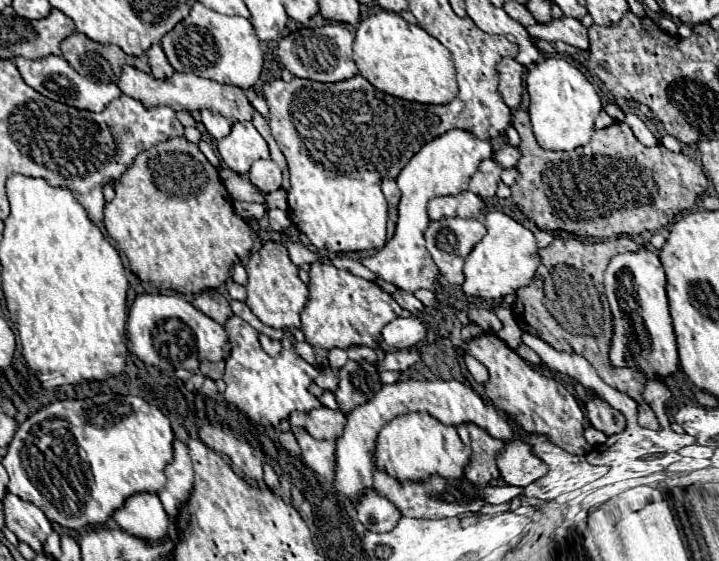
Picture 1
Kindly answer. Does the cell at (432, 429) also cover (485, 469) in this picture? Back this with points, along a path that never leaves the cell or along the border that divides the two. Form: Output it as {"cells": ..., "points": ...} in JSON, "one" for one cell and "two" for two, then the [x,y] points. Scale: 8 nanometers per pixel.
{"cells":"two","points":[[457,428],[458,435],[464,445],[468,445],[472,449],[469,464],[464,470],[464,478]]}

